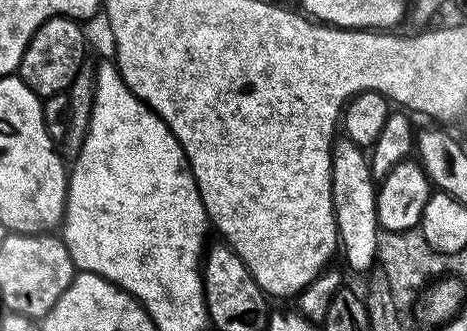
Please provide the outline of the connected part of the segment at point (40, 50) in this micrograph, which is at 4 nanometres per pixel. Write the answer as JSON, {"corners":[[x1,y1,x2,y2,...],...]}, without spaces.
{"corners":[[67,16,48,18,48,22,44,22,44,26,40,26,40,30,36,30,36,34,32,34,32,38,24,50,24,58,20,58,20,66,16,73,18,79,23,80,40,98,60,94,61,92,69,93,76,74,80,74,82,65,87,63,88,60,88,56,86,56,86,36,82,33,82,28,83,25,79,21,69,20]]}

